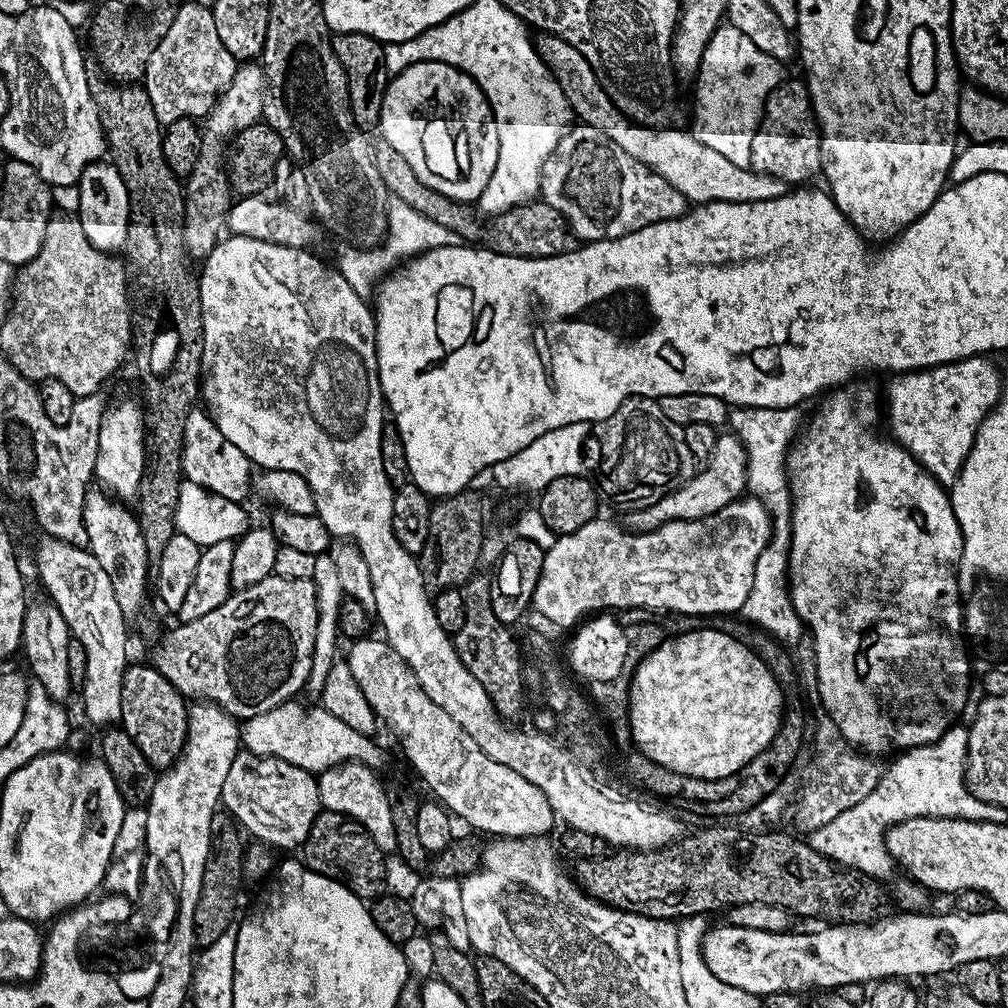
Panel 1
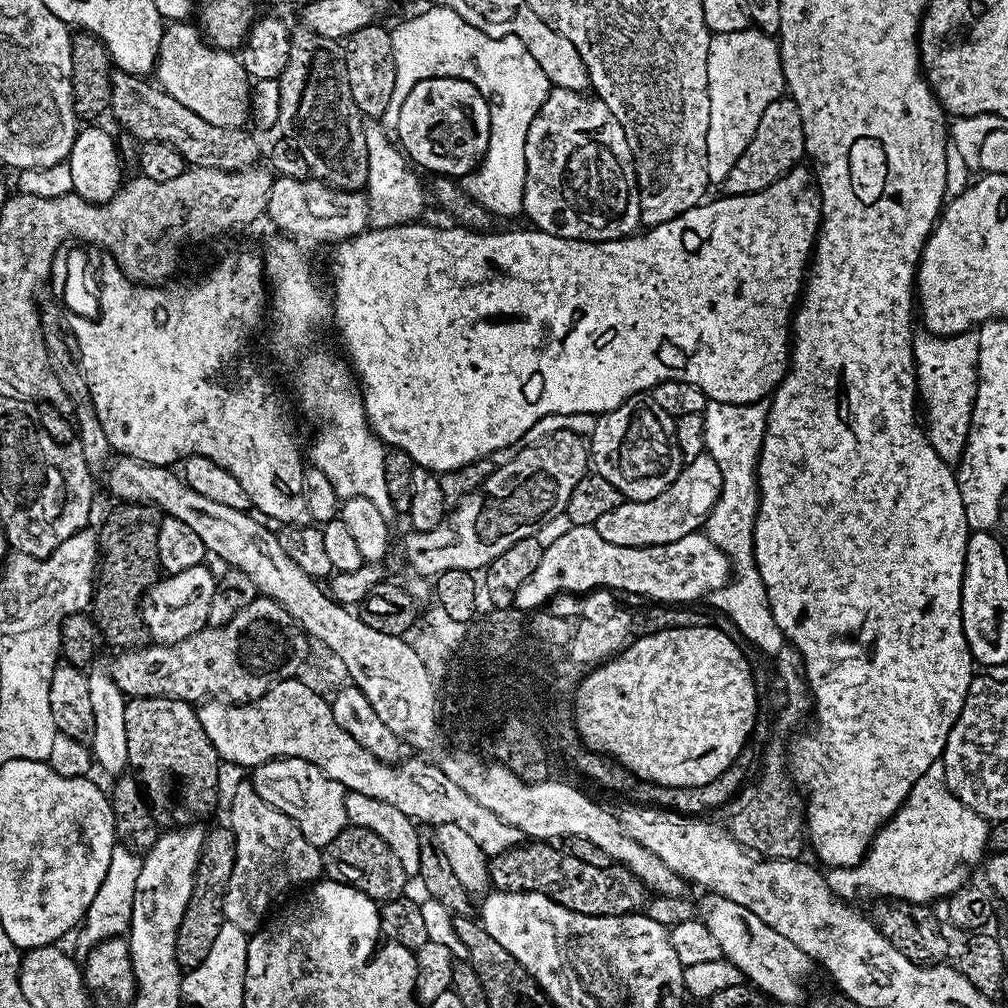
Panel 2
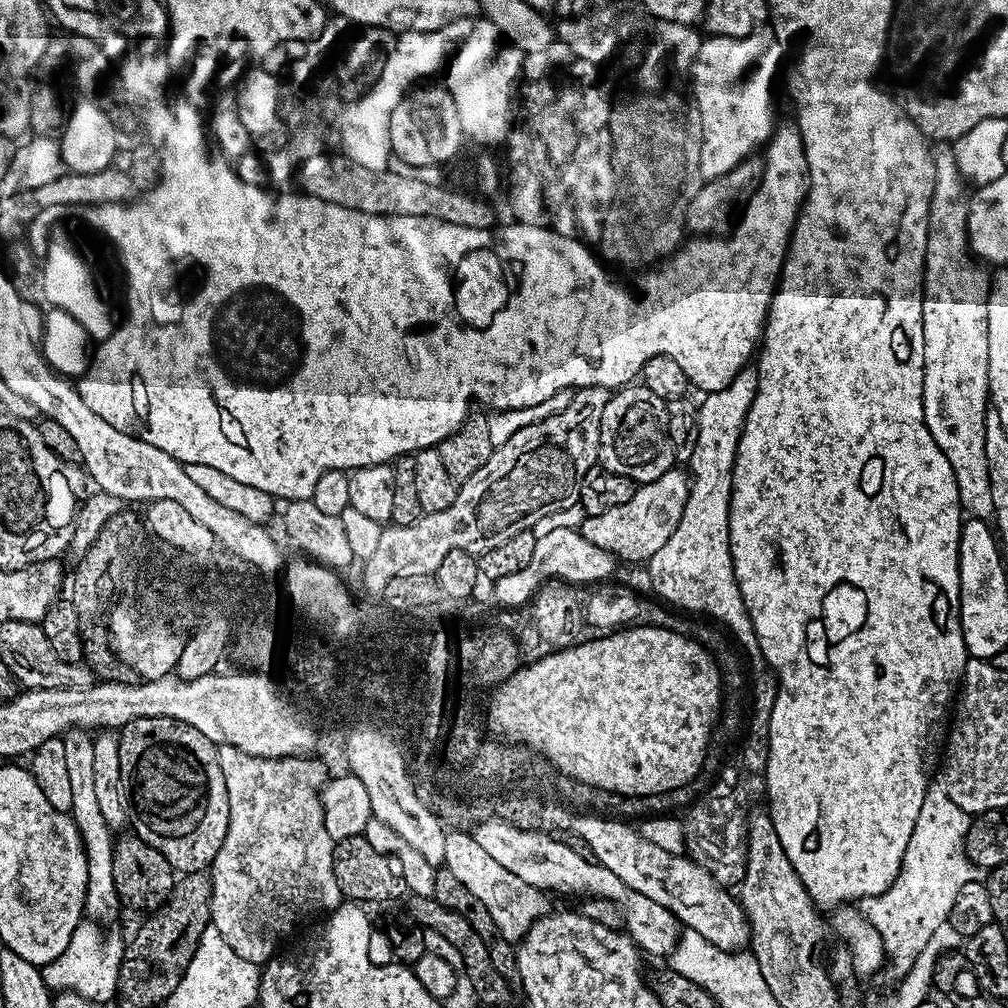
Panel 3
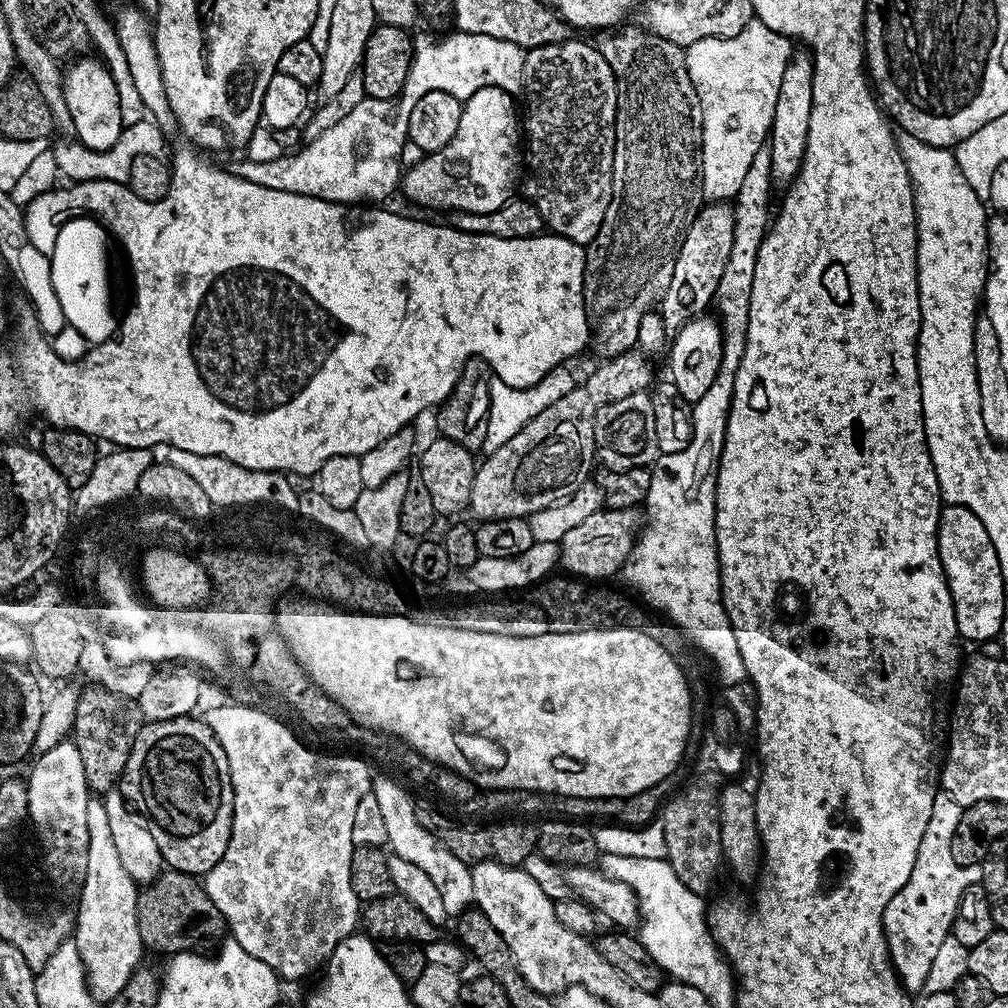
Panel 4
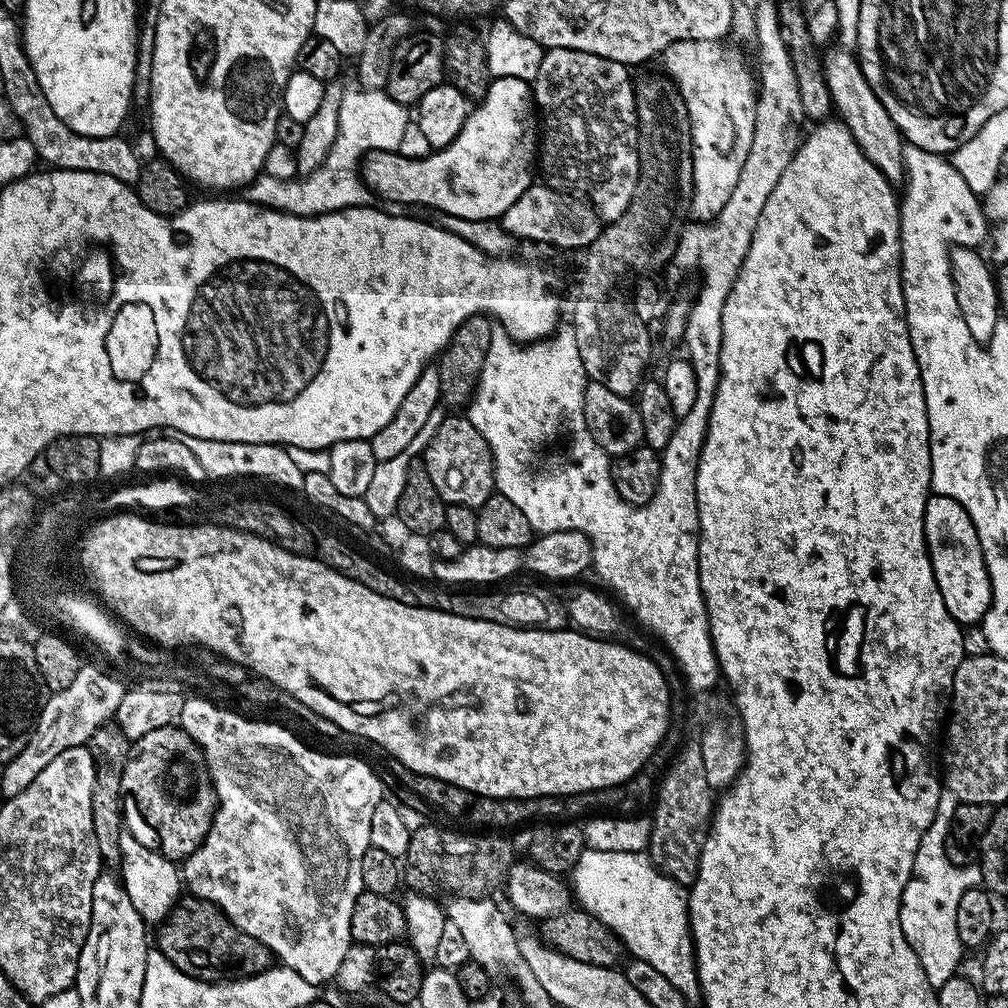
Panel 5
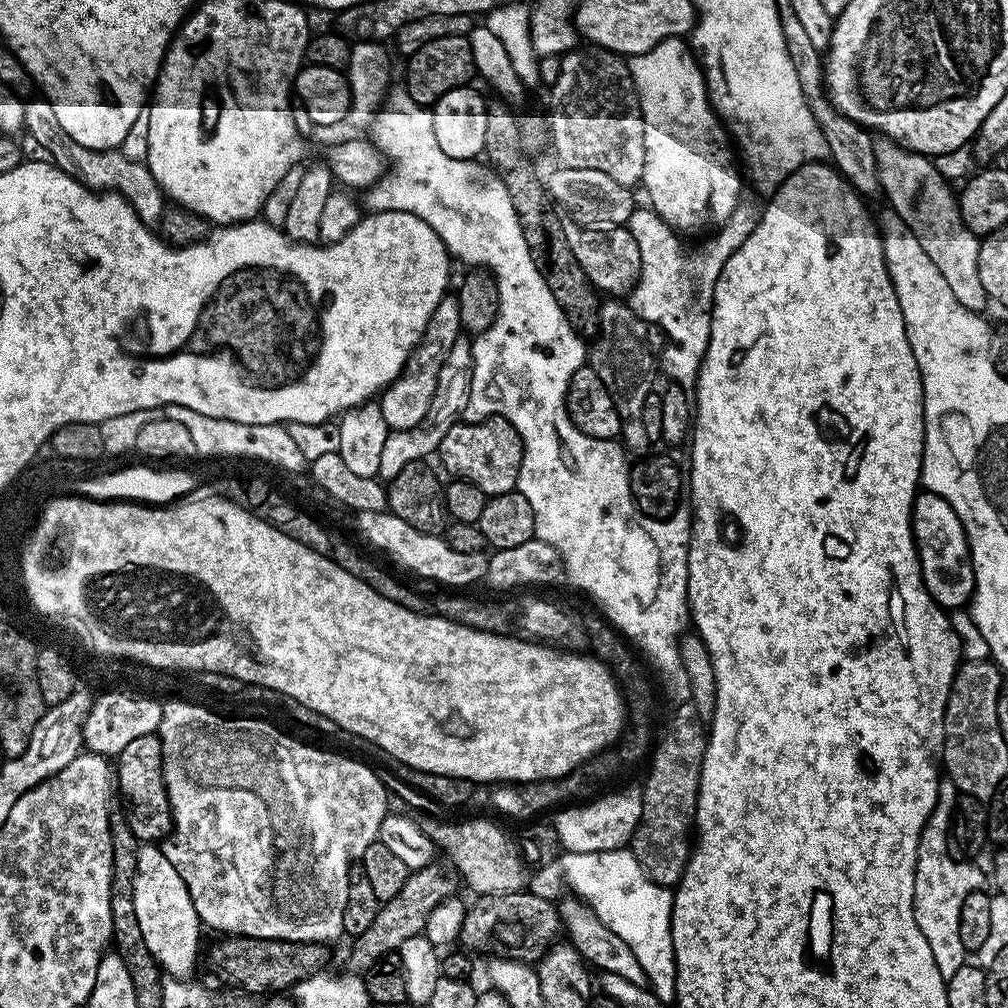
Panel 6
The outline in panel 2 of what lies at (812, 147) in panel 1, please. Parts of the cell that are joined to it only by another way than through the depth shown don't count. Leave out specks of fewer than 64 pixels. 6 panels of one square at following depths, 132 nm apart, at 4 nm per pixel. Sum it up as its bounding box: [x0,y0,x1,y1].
[723,98,805,196]

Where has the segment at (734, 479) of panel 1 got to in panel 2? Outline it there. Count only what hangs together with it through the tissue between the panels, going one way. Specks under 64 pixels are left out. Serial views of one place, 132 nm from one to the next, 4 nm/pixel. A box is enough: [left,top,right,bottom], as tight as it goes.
[594,454,722,548]

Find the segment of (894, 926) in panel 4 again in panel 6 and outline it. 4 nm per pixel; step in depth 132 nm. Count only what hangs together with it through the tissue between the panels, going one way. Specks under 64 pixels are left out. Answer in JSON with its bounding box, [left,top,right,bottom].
[914,780,986,981]

